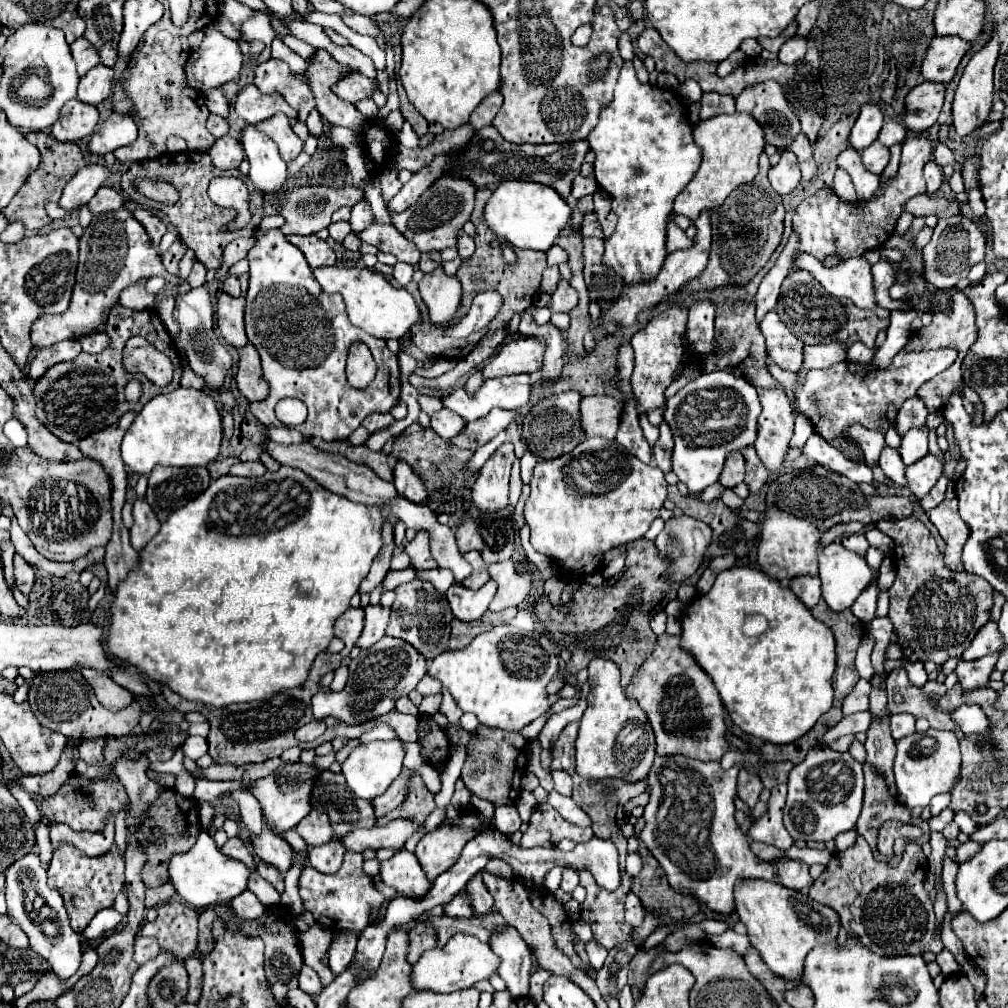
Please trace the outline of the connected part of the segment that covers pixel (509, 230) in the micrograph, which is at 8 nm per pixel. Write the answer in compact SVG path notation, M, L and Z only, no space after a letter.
M503 181L485 205L485 223L487 227L501 239L517 249L535 249L547 251L559 231L567 225L571 217L571 207L555 193L555 189L547 189L545 185L535 185L529 181Z

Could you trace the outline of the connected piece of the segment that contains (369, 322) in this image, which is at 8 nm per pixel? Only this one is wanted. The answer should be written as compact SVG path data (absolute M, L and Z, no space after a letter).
M319 267L313 269L313 275L325 293L341 293L351 325L367 331L373 337L399 339L415 323L419 323L421 315L411 293L407 293L405 289L391 287L381 273L375 273L365 267Z

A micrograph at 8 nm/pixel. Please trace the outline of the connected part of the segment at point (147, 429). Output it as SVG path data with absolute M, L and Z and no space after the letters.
M179 387L171 393L161 393L145 403L145 407L135 417L135 421L123 437L121 455L125 465L139 475L151 473L155 465L209 465L211 461L215 461L219 453L221 437L221 415L215 399L205 391Z

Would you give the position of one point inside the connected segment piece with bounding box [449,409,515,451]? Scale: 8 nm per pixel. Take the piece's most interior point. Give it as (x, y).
(474, 435)

